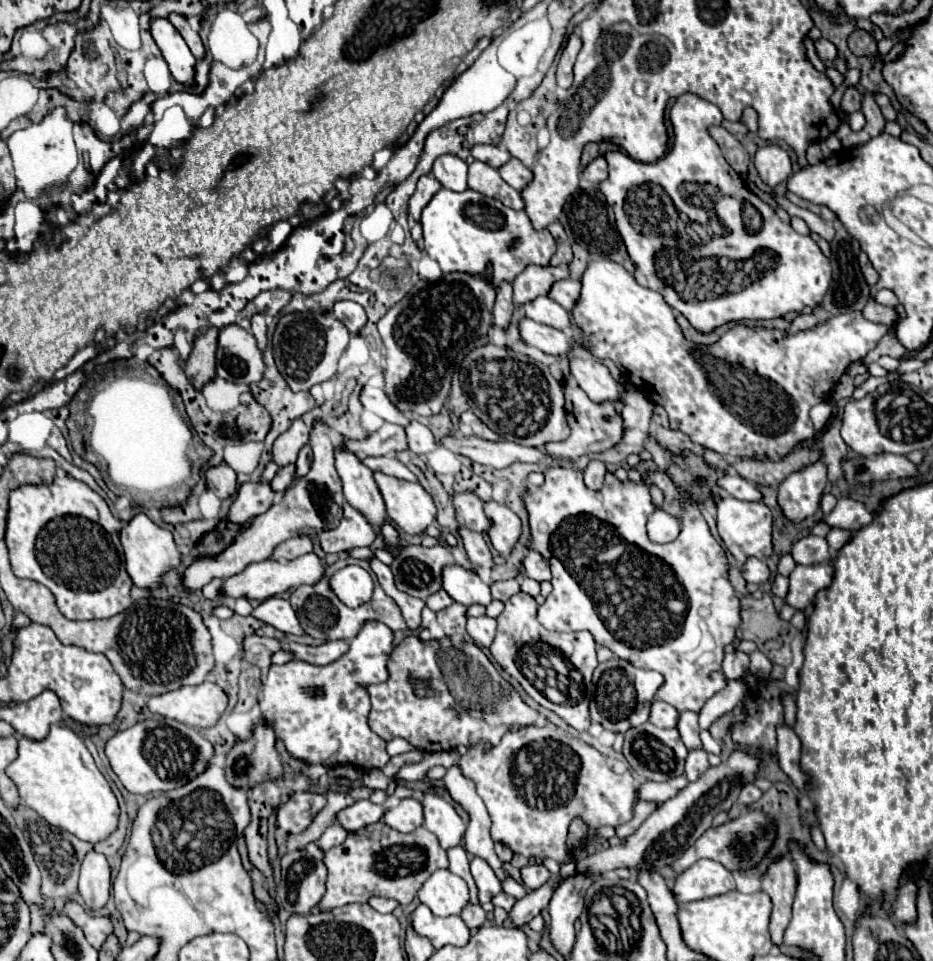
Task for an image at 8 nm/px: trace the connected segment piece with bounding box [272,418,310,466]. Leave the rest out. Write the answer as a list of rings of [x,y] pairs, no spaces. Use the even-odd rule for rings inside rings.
[[[298,418],[292,422],[292,426],[282,432],[274,446],[272,446],[272,456],[274,456],[274,462],[278,466],[286,466],[286,464],[294,464],[296,462],[296,456],[300,452],[302,446],[308,444],[308,426]]]

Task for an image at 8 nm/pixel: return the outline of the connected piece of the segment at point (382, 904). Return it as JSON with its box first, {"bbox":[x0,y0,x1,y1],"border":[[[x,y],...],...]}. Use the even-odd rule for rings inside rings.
{"bbox":[368,896,396,914],"border":[[[372,896],[370,900],[368,900],[368,904],[376,910],[376,912],[380,912],[380,914],[388,914],[388,912],[392,912],[394,908],[396,908],[396,900],[388,900],[388,898],[378,898],[378,896]]]}

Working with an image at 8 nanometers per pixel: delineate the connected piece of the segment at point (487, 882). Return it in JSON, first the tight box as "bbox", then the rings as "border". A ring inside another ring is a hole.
{"bbox":[470,858,502,904],"border":[[[474,858],[470,862],[470,872],[472,872],[476,888],[478,888],[478,900],[480,900],[480,904],[490,902],[492,896],[496,896],[502,890],[500,880],[496,878],[494,870],[490,868],[490,864],[486,864],[486,860]]]}

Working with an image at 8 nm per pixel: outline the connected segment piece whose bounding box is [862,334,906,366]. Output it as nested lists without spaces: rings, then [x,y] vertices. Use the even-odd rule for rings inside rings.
[[[884,336],[882,340],[880,340],[880,344],[862,360],[866,366],[868,364],[872,364],[872,362],[878,362],[878,358],[880,356],[892,356],[892,358],[902,358],[904,354],[906,354],[906,350],[904,350],[904,346],[894,338],[894,336]]]

